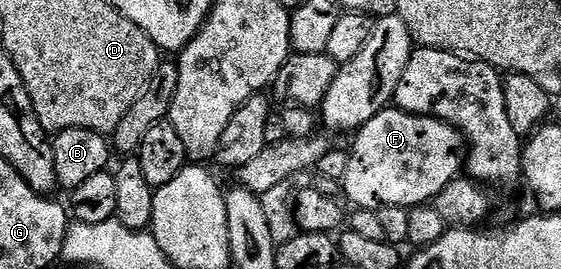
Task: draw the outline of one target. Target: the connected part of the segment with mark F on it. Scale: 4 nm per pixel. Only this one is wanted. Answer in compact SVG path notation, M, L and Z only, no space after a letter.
M386 109L371 117L371 121L362 125L352 139L353 151L348 152L343 195L357 209L377 212L381 207L412 209L428 204L463 171L460 132L429 115Z

